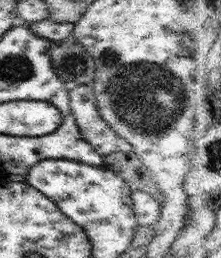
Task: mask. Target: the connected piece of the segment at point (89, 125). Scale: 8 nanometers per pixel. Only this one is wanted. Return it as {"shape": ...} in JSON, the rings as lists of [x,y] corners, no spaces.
{"shape":[[[92,85],[70,86],[69,100],[71,112],[83,134],[83,139],[91,144],[101,158],[105,159],[111,153],[119,151],[132,151],[131,144],[119,137],[101,118]]]}

